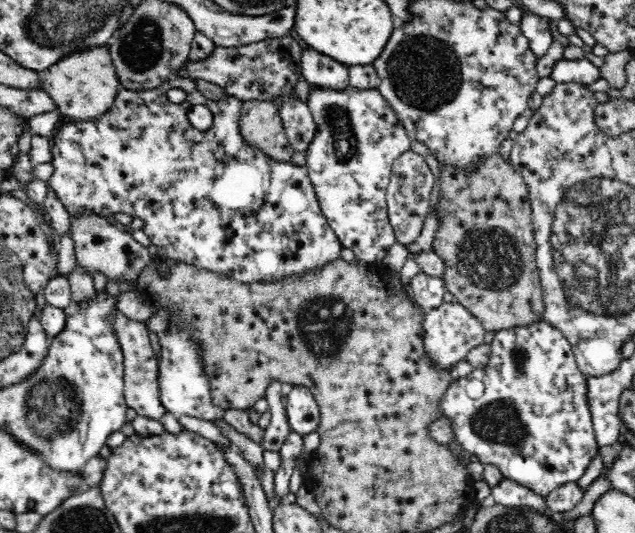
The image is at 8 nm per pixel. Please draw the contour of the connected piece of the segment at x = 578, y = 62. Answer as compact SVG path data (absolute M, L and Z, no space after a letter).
M585 58L560 59L552 68L550 77L557 83L578 83L588 85L601 78L600 68Z

